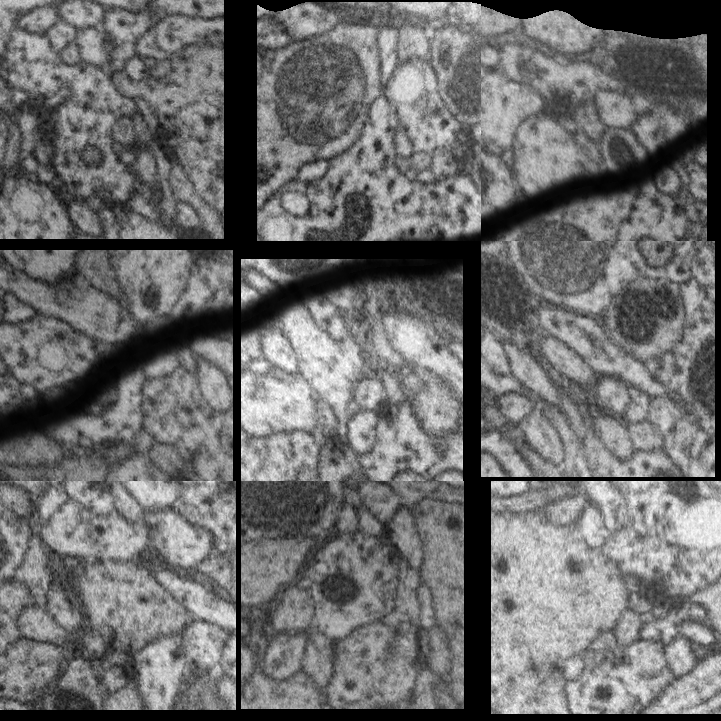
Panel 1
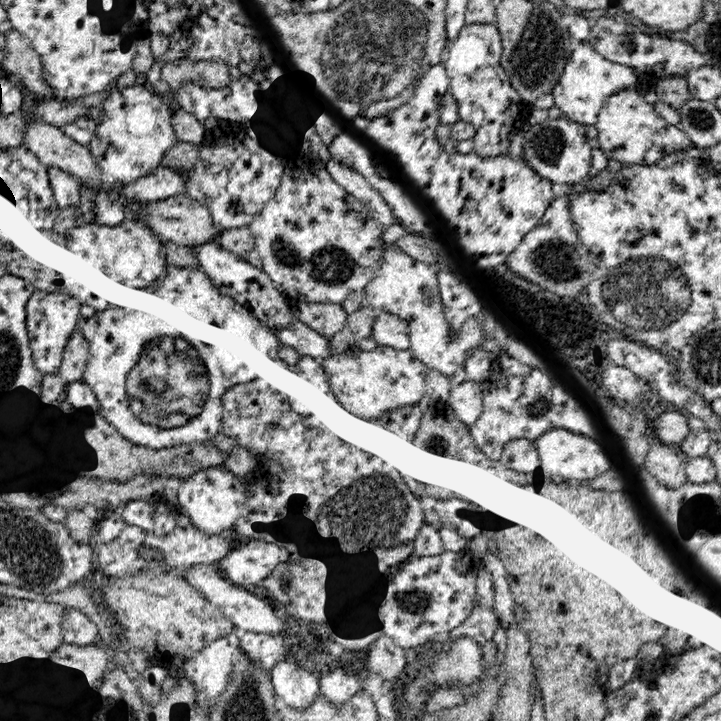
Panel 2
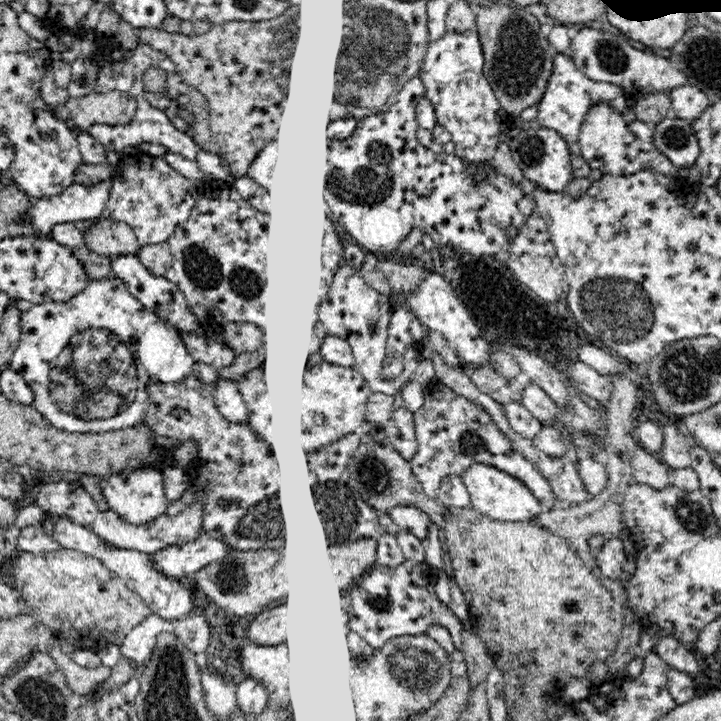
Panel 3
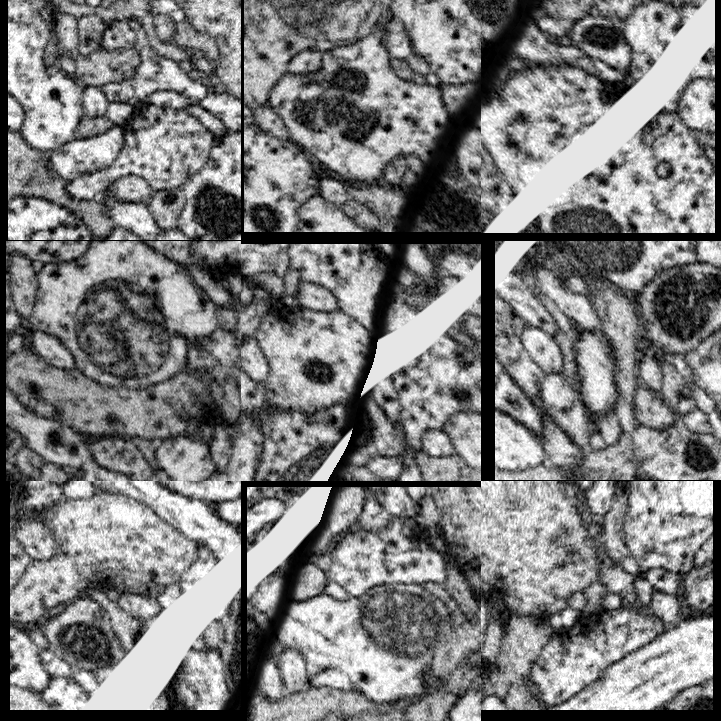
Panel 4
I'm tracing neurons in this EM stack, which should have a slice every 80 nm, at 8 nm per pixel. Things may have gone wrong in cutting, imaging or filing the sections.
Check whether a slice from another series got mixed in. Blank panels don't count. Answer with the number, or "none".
none

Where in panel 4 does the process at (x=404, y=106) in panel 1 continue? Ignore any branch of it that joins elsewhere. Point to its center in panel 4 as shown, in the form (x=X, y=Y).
(x=446, y=33)

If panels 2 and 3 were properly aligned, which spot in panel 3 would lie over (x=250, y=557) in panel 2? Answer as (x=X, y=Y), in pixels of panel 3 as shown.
(x=175, y=548)

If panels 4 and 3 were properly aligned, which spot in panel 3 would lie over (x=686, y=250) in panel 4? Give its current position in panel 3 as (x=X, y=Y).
(x=693, y=323)

